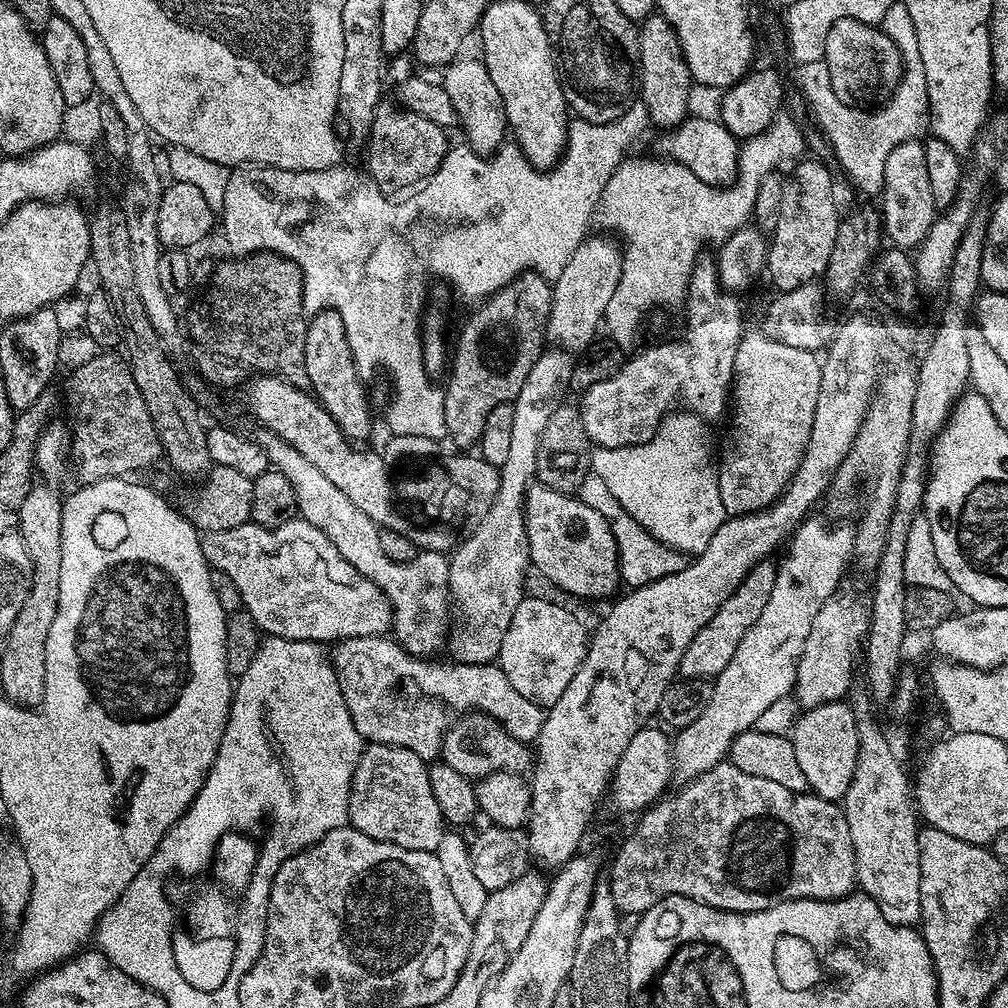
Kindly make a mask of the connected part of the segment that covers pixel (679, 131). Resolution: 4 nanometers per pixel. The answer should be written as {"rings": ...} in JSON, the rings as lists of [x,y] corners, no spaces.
{"rings":[[[694,116],[685,119],[676,128],[665,131],[661,135],[664,137],[660,140],[659,155],[686,166],[686,170],[690,170],[694,178],[702,178],[702,182],[710,186],[727,188],[742,172],[740,169],[741,141],[737,140],[734,134],[730,134],[730,130],[726,130],[726,126],[721,124],[719,119],[707,120],[704,116]]]}

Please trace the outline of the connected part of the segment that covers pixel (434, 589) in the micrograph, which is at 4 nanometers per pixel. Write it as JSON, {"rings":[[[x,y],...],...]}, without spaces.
{"rings":[[[257,431],[254,439],[262,446],[262,450],[266,450],[269,465],[275,471],[286,474],[286,478],[290,478],[290,486],[294,486],[294,498],[298,498],[299,519],[310,522],[310,526],[318,526],[318,530],[322,530],[322,534],[326,534],[326,538],[330,538],[330,542],[334,542],[338,554],[342,554],[342,558],[346,558],[346,562],[350,562],[354,566],[354,570],[358,570],[358,574],[362,574],[370,582],[374,582],[374,586],[378,586],[378,590],[382,590],[382,594],[386,594],[392,607],[391,631],[394,633],[396,643],[402,645],[411,656],[417,658],[435,657],[432,655],[443,644],[445,647],[450,636],[450,624],[448,628],[448,608],[450,612],[449,557],[442,552],[420,550],[417,551],[414,558],[410,558],[406,562],[394,562],[394,558],[386,558],[386,550],[382,550],[382,545],[378,543],[381,529],[373,520],[366,518],[366,514],[362,514],[362,510],[358,510],[358,506],[354,506],[354,502],[350,502],[350,498],[346,498],[346,494],[342,494],[342,490],[338,490],[338,486],[334,486],[334,482],[330,482],[330,478],[326,478],[326,474],[322,474],[322,470],[318,470],[313,463],[302,458],[302,454],[298,454],[298,450],[294,450],[294,446],[290,446],[290,442],[278,438],[273,432]]]}

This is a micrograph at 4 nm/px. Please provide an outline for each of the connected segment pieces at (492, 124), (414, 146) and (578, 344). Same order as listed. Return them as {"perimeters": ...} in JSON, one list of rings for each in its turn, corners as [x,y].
{"perimeters":[[[[479,55],[466,56],[453,60],[443,69],[443,85],[446,94],[450,94],[459,127],[464,127],[467,147],[473,148],[479,156],[491,156],[505,143],[510,132],[506,110],[502,106],[502,94],[498,94],[498,86],[490,82],[483,59]]],[[[395,102],[381,103],[380,109],[374,114],[372,129],[366,141],[367,175],[385,194],[400,194],[405,190],[415,189],[439,170],[450,147],[448,136],[445,129],[434,126],[434,122],[422,118],[422,114],[414,114]]],[[[595,234],[589,235],[583,242],[578,246],[578,250],[574,250],[574,255],[571,256],[570,262],[566,262],[566,267],[562,269],[562,274],[552,284],[552,305],[550,306],[550,322],[548,323],[548,335],[547,339],[552,340],[557,349],[571,352],[573,354],[580,354],[585,351],[597,339],[596,331],[601,331],[602,325],[604,324],[604,315],[606,314],[606,306],[610,306],[610,298],[614,298],[614,290],[618,290],[620,285],[620,279],[622,278],[622,266],[624,265],[624,254],[621,245],[617,243],[611,235],[600,234],[604,236],[595,236]]]]}

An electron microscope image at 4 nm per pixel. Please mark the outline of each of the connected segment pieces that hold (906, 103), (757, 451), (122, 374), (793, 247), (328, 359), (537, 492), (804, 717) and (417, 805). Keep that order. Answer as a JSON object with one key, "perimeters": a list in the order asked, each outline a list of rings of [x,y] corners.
{"perimeters":[[[[895,2],[887,10],[882,24],[890,39],[897,44],[902,66],[900,81],[891,89],[892,97],[885,108],[880,108],[877,112],[859,112],[856,109],[858,107],[851,103],[839,101],[830,84],[827,62],[823,59],[806,62],[795,69],[796,84],[800,87],[801,94],[808,96],[812,103],[816,120],[824,127],[828,140],[836,151],[837,162],[848,171],[848,176],[856,183],[858,191],[876,197],[884,190],[886,158],[890,158],[890,150],[907,140],[923,137],[930,128],[926,69],[922,66],[922,53],[918,51],[918,37],[914,31],[914,22],[910,18],[910,10],[906,10],[902,2]]],[[[762,330],[745,331],[740,338],[738,354],[734,358],[734,374],[732,375],[732,386],[730,389],[730,416],[732,412],[732,441],[728,444],[728,449],[724,452],[724,457],[720,460],[720,468],[716,472],[716,481],[718,482],[718,494],[722,494],[722,506],[728,511],[729,516],[744,516],[747,512],[761,512],[763,508],[768,508],[779,500],[780,495],[784,493],[788,483],[792,481],[792,476],[798,470],[798,466],[804,457],[804,451],[810,438],[810,430],[814,426],[814,406],[818,406],[818,390],[822,382],[820,373],[821,361],[817,353],[798,350],[798,346],[786,346],[786,342],[778,342],[770,338]]],[[[104,350],[85,364],[71,369],[72,389],[68,400],[72,403],[70,419],[70,468],[76,471],[76,484],[83,486],[99,480],[114,480],[136,474],[139,468],[148,468],[156,459],[161,459],[162,451],[159,438],[153,431],[150,410],[139,392],[132,377],[129,362],[123,355],[115,356],[112,350]]],[[[801,159],[795,165],[797,168],[787,173],[782,190],[782,210],[778,210],[776,229],[770,233],[766,276],[772,279],[777,293],[789,292],[823,277],[842,219],[842,212],[836,209],[832,176],[827,166],[808,159]]],[[[335,310],[315,313],[308,320],[308,333],[306,334],[306,346],[304,347],[304,365],[308,374],[307,385],[310,387],[312,395],[328,411],[330,418],[334,418],[334,422],[338,422],[342,434],[348,437],[349,441],[364,442],[360,440],[366,439],[372,432],[372,412],[368,409],[368,392],[364,389],[365,381],[362,379],[360,371],[356,368],[352,347],[346,338],[346,326]]],[[[534,482],[524,499],[524,521],[531,567],[535,571],[537,568],[554,587],[584,600],[608,596],[616,587],[621,587],[616,539],[598,510],[586,506],[575,495],[555,492]]],[[[836,701],[805,709],[791,731],[790,739],[797,755],[798,766],[806,776],[809,789],[824,800],[843,799],[857,764],[858,728],[856,713],[849,703]]],[[[368,744],[361,751],[360,761],[356,763],[356,769],[352,775],[352,788],[348,791],[348,824],[375,840],[390,842],[406,850],[435,853],[438,850],[438,842],[442,842],[444,837],[446,821],[438,810],[434,790],[430,790],[426,761],[418,758],[414,750],[406,750],[402,746]]]]}

